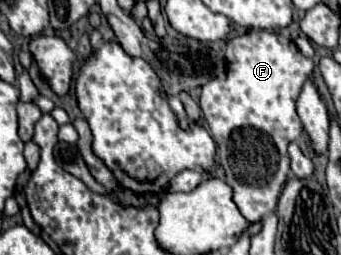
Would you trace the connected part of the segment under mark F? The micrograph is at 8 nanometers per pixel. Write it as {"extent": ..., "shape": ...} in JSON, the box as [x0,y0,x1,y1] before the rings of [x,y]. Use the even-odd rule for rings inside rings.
{"extent":[201,30,313,224],"shape":[[[249,30],[243,36],[233,38],[227,44],[225,58],[229,70],[225,78],[215,78],[203,86],[201,110],[209,124],[211,136],[217,144],[217,154],[225,170],[225,182],[233,188],[233,202],[249,224],[261,220],[263,214],[275,212],[279,192],[289,176],[289,154],[287,142],[293,142],[301,132],[301,120],[295,112],[295,100],[301,92],[303,82],[311,76],[313,62],[305,58],[293,40],[265,30]]]}

